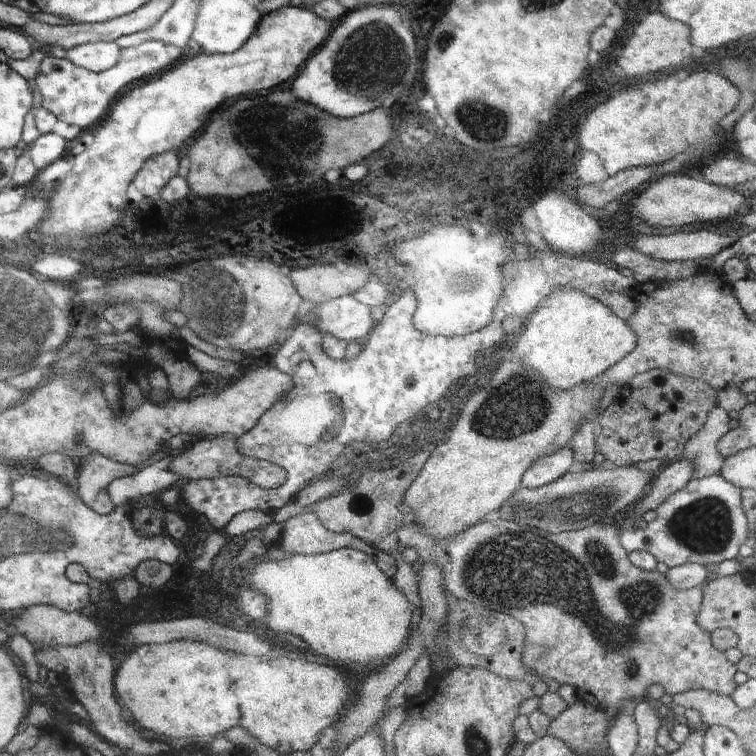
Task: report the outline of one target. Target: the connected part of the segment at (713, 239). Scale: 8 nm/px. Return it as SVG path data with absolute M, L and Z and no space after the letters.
M708 230L637 236L632 248L643 255L661 261L696 261L718 254L723 248L735 244L731 236L718 235Z

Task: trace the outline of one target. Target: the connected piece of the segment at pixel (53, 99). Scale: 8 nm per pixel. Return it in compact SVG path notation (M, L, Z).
M156 39L139 42L136 46L119 50L117 63L105 71L95 73L72 64L68 59L59 59L51 54L42 60L35 81L42 95L42 107L50 111L57 120L66 124L76 124L82 131L90 128L90 124L104 118L110 102L120 94L128 84L143 82L144 78L154 76L168 66L172 66L180 58L180 50L174 45Z

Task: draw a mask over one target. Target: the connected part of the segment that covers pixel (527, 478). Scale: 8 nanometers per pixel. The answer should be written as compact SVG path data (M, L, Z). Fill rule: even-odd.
M570 446L559 448L550 456L538 458L537 462L538 464L533 464L525 472L524 478L521 480L522 487L527 489L543 487L564 476L574 462L573 449Z

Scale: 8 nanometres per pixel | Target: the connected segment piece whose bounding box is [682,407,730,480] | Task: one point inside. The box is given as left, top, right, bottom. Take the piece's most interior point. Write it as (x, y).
(701, 450)

